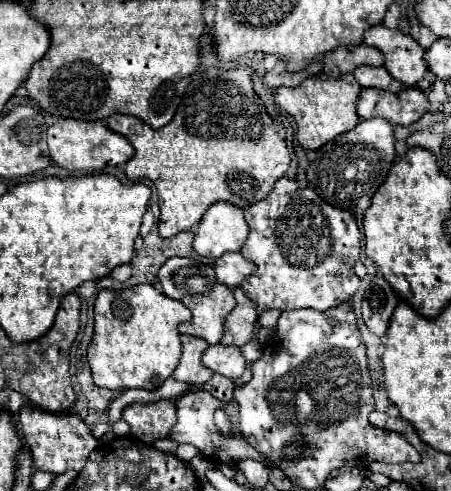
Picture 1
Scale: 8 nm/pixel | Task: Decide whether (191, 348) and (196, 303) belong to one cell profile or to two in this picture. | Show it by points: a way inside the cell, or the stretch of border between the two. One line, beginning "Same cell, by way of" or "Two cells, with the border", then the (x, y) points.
Two cells, with the border (181, 335), (203, 338), (209, 345)

